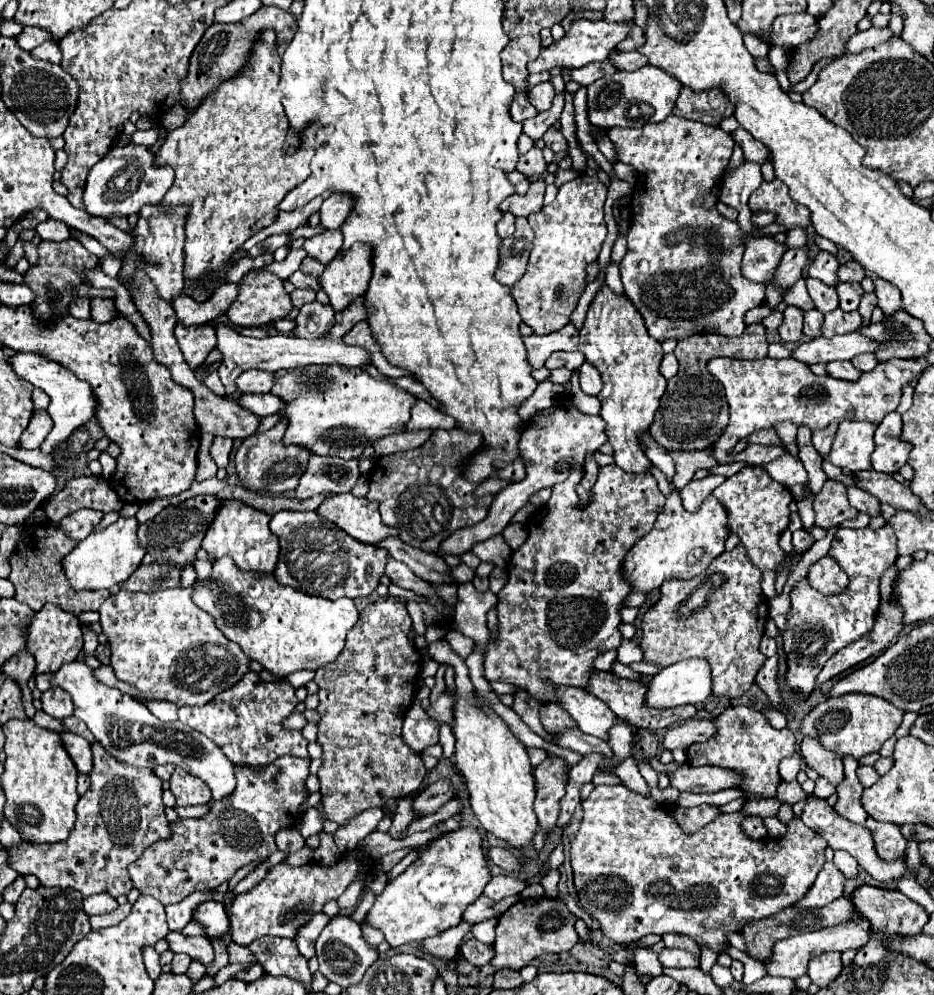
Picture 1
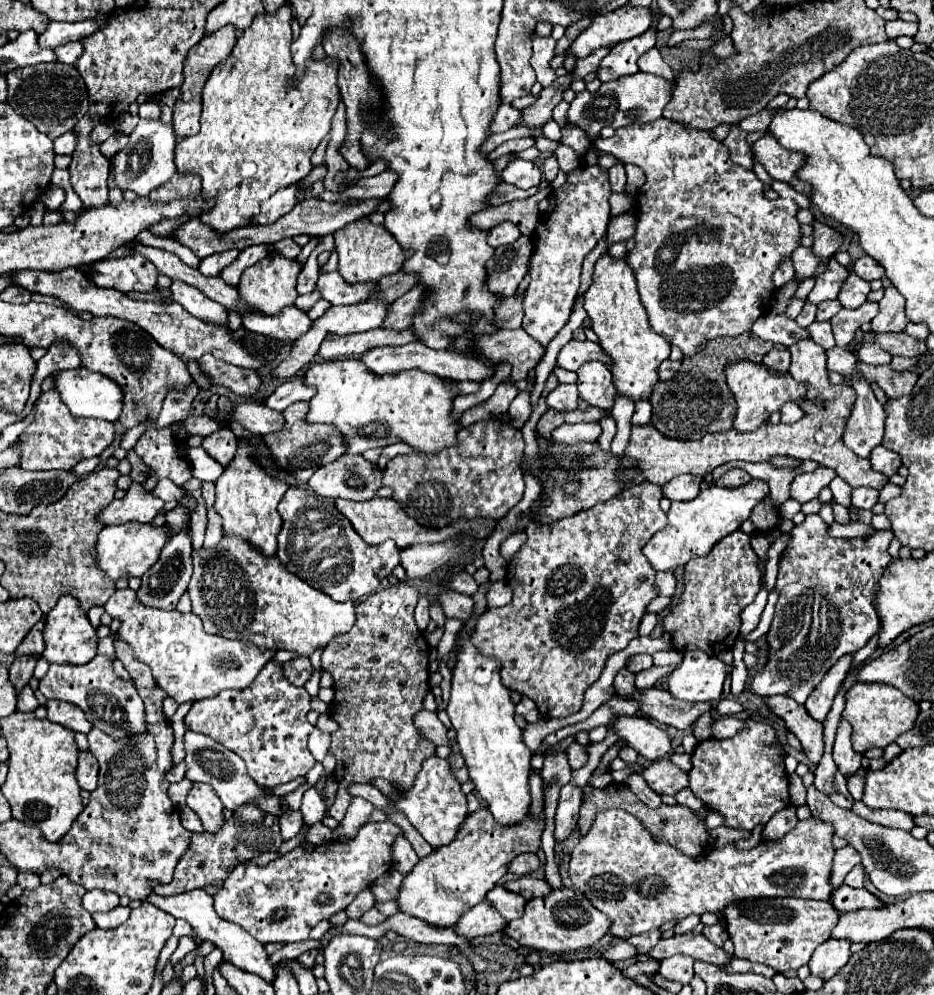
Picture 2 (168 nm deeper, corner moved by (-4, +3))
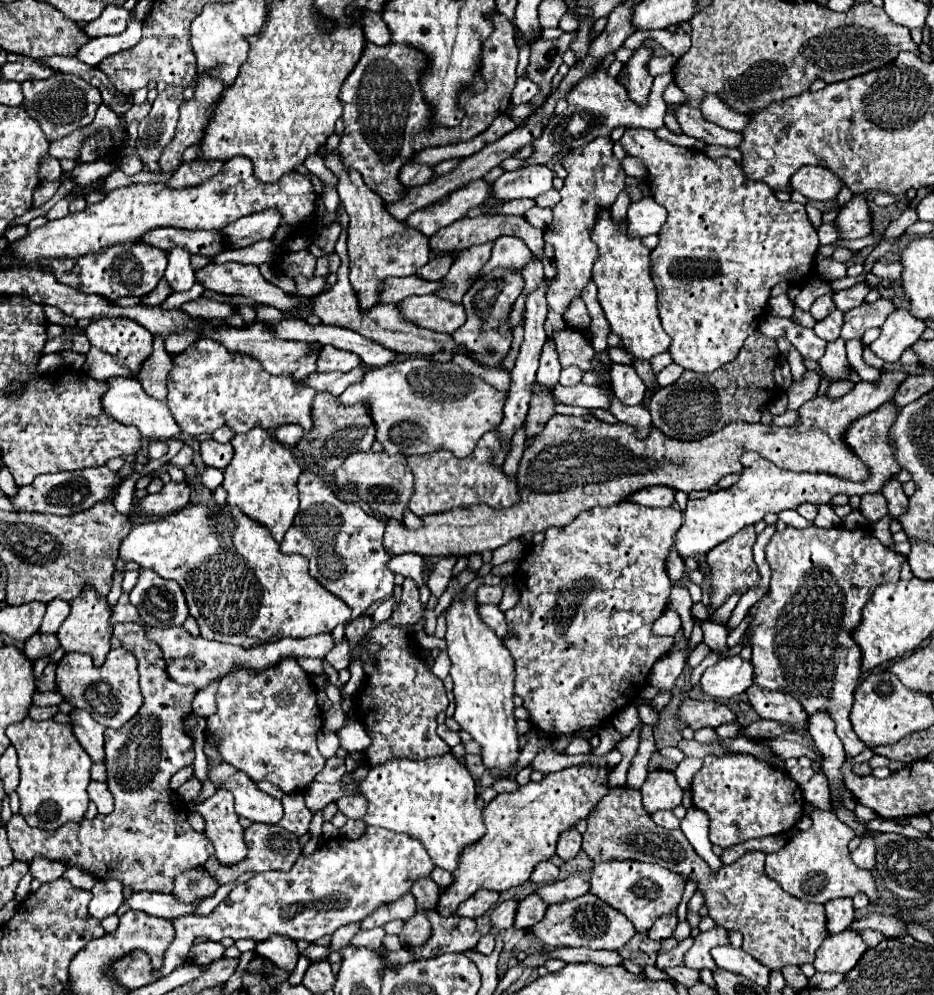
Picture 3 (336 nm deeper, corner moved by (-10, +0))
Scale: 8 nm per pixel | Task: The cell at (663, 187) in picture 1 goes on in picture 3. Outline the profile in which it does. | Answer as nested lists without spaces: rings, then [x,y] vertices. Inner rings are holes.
[[[628,128],[624,132],[624,136],[620,138],[620,144],[624,146],[626,154],[632,158],[640,158],[648,170],[648,188],[652,192],[652,198],[664,206],[668,210],[668,218],[664,222],[664,226],[658,232],[658,246],[650,252],[650,274],[652,274],[652,282],[656,286],[658,292],[658,310],[660,310],[660,320],[662,320],[662,328],[666,330],[666,334],[672,338],[672,348],[668,350],[674,358],[676,364],[680,364],[686,370],[694,370],[694,372],[714,372],[716,368],[720,368],[722,364],[734,360],[744,344],[744,340],[756,332],[760,320],[766,314],[768,308],[768,300],[770,300],[770,290],[774,284],[788,280],[788,282],[796,282],[800,278],[798,272],[806,272],[806,276],[810,274],[810,270],[814,270],[814,256],[816,250],[820,246],[818,242],[818,234],[804,210],[802,204],[798,202],[782,202],[774,196],[772,188],[768,188],[768,184],[764,182],[756,182],[756,180],[748,180],[744,178],[744,172],[740,168],[740,164],[732,158],[710,158],[708,154],[700,152],[700,150],[692,150],[692,148],[682,148],[682,146],[674,146],[668,144],[666,140],[660,140],[656,136],[656,132],[652,130],[644,130],[644,128]]]

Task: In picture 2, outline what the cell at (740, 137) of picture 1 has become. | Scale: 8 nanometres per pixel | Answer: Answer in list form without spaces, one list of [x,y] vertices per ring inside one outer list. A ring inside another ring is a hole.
[[[766,133],[762,139],[758,139],[754,143],[754,153],[772,179],[788,183],[790,187],[794,187],[798,193],[802,193],[806,197],[812,195],[812,187],[808,183],[800,181],[796,175],[796,171],[806,163],[806,155],[802,151],[784,149],[776,141],[774,135]]]

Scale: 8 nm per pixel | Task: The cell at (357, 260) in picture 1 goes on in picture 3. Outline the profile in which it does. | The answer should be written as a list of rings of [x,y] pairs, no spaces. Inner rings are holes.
[[[338,152],[324,154],[326,166],[338,176],[338,194],[340,200],[344,202],[344,210],[350,216],[348,224],[348,256],[350,256],[350,282],[352,288],[358,294],[360,306],[364,310],[372,308],[378,304],[378,294],[382,292],[384,278],[388,276],[412,276],[418,268],[422,268],[430,256],[430,244],[428,238],[414,230],[408,228],[404,222],[392,218],[384,210],[384,200],[376,196],[364,182],[362,176],[356,170],[348,170],[342,166]]]

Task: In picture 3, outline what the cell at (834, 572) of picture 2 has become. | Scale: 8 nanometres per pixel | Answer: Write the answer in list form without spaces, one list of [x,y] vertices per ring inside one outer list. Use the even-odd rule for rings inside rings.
[[[788,526],[784,532],[776,532],[768,546],[766,546],[766,560],[772,568],[772,580],[770,580],[770,592],[764,600],[756,602],[752,608],[750,608],[750,614],[754,616],[752,624],[754,626],[754,632],[752,632],[752,666],[754,666],[754,684],[760,686],[760,688],[768,688],[768,690],[780,690],[780,692],[788,692],[792,694],[796,700],[800,700],[800,704],[804,704],[804,710],[808,714],[814,714],[816,710],[828,710],[830,716],[834,718],[836,722],[836,734],[838,738],[842,740],[844,744],[844,750],[846,750],[846,758],[852,760],[856,758],[866,746],[864,742],[854,734],[852,730],[852,724],[850,724],[850,710],[852,710],[852,704],[854,704],[854,690],[856,690],[856,684],[862,676],[862,652],[854,640],[854,632],[856,628],[860,626],[860,620],[862,620],[862,608],[866,606],[868,598],[872,596],[874,588],[886,580],[898,580],[898,574],[900,574],[900,564],[904,562],[904,556],[902,554],[896,554],[894,550],[886,548],[874,534],[872,534],[872,528],[870,526],[864,526],[864,528],[858,528],[858,530],[846,530],[844,526],[834,526],[834,528],[818,528],[818,526],[808,526],[804,530],[798,530],[798,528],[792,528]]]

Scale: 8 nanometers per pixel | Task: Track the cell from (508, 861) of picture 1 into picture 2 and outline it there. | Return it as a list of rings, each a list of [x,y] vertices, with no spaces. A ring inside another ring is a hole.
[[[526,853],[526,855],[518,855],[512,863],[510,863],[510,871],[516,875],[528,875],[532,871],[540,869],[540,859],[534,853]]]

